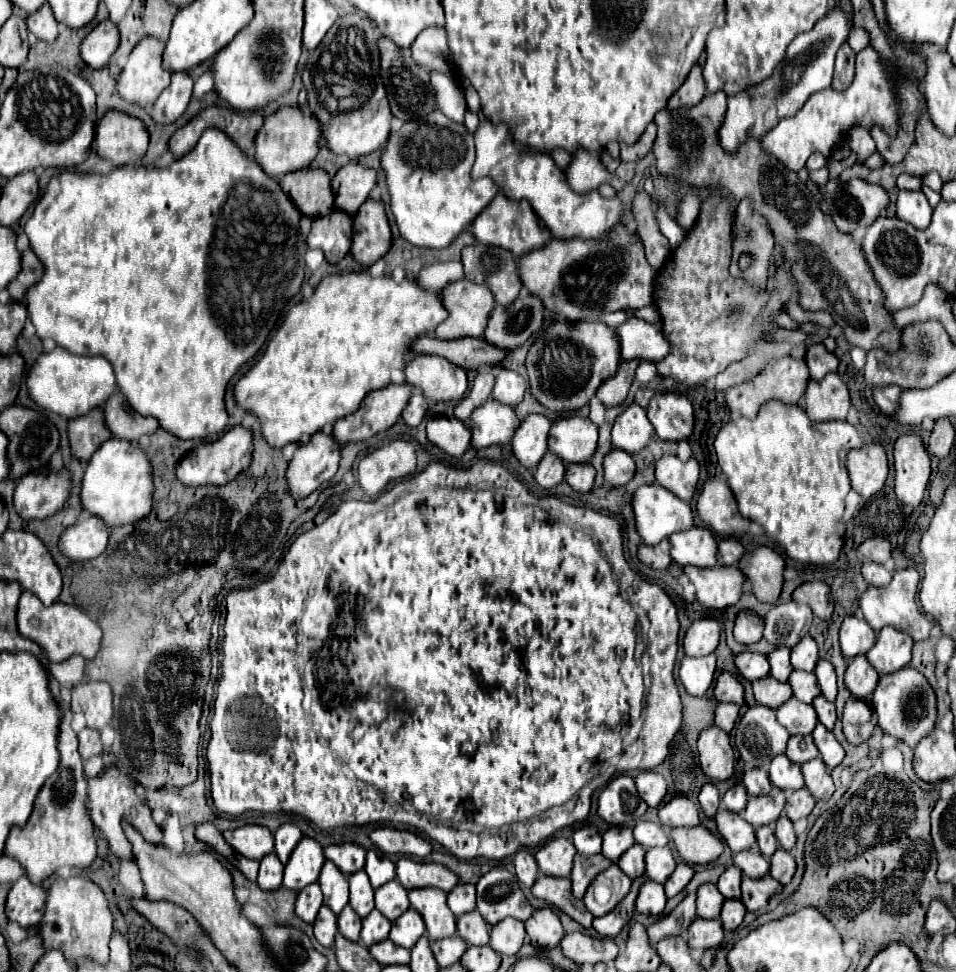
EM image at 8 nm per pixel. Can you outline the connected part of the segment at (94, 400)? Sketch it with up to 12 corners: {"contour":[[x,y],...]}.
{"contour":[[38,356],[30,400],[72,420],[116,390],[100,356]]}

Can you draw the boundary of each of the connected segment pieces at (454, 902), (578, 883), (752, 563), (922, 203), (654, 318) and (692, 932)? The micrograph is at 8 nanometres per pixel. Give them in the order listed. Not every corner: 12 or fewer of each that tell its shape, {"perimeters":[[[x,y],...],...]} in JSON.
{"perimeters":[[[458,884],[448,894],[448,908],[462,916],[476,908],[476,886]],[[602,854],[574,856],[572,894],[580,900],[588,884],[612,866]],[[760,546],[738,568],[760,602],[776,604],[784,558]],[[900,190],[896,216],[926,228],[932,208],[922,190]],[[646,306],[640,310],[624,308],[628,316],[640,316],[649,322],[660,319],[659,312],[654,306]],[[696,918],[688,928],[690,948],[716,948],[724,938],[718,920]]]}

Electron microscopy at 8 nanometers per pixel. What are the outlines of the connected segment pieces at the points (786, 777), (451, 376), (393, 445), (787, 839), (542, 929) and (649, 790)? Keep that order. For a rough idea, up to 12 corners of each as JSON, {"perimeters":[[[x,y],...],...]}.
{"perimeters":[[[784,754],[770,762],[768,778],[776,788],[802,788],[800,764]],[[414,356],[406,382],[430,402],[460,400],[466,372],[438,356]],[[394,440],[364,456],[358,484],[366,496],[414,474],[414,444]],[[784,814],[778,818],[774,834],[780,848],[794,848],[792,822]],[[550,908],[526,922],[528,942],[540,950],[558,946],[564,928]],[[656,772],[636,776],[642,800],[650,808],[662,802],[666,780]]]}

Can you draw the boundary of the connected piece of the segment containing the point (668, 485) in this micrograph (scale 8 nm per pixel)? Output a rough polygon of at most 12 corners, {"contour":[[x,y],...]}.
{"contour":[[676,456],[656,462],[658,484],[684,502],[692,500],[700,466]]}

